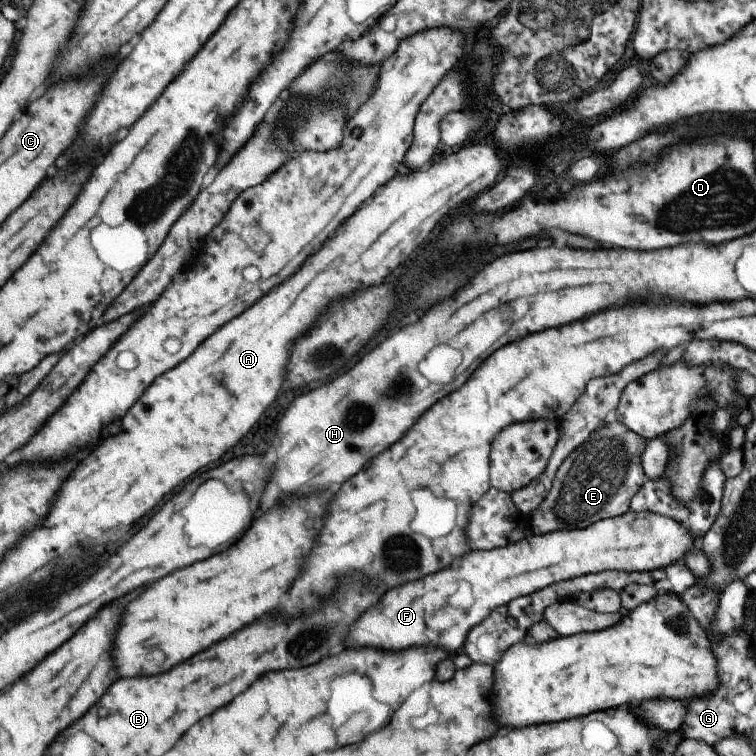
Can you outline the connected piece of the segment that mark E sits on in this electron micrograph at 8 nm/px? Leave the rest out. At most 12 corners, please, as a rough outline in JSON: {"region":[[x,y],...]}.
{"region":[[602,423],[555,472],[530,534],[629,510],[645,440]]}

